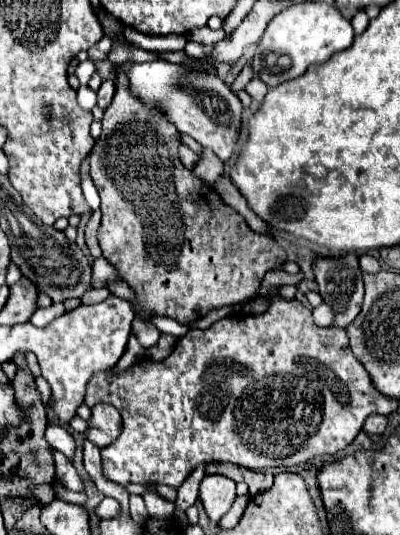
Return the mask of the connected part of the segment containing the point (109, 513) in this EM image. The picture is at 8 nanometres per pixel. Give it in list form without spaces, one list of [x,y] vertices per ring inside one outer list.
[[[104,498],[100,506],[94,510],[100,518],[114,518],[120,514],[120,502],[114,498]]]

